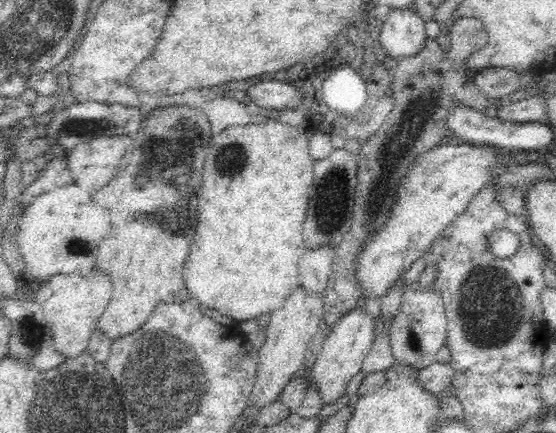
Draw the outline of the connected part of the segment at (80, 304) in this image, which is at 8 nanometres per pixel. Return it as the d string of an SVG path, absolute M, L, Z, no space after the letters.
M94 273L94 275L88 275L88 277L80 277L80 275L56 275L50 283L44 283L44 285L40 284L38 286L31 286L30 291L32 291L32 287L36 289L36 287L40 287L38 289L38 295L34 295L33 300L37 302L40 307L42 307L45 318L48 320L48 323L50 323L50 329L53 331L53 339L54 340L54 348L56 350L60 351L64 357L78 357L80 353L82 353L84 350L87 349L89 344L90 336L92 335L92 332L94 331L94 327L96 327L96 323L98 323L98 319L100 319L100 315L104 313L104 309L106 309L106 305L108 305L108 301L110 301L110 297L112 297L112 279L108 277L108 275L102 275L102 273Z

